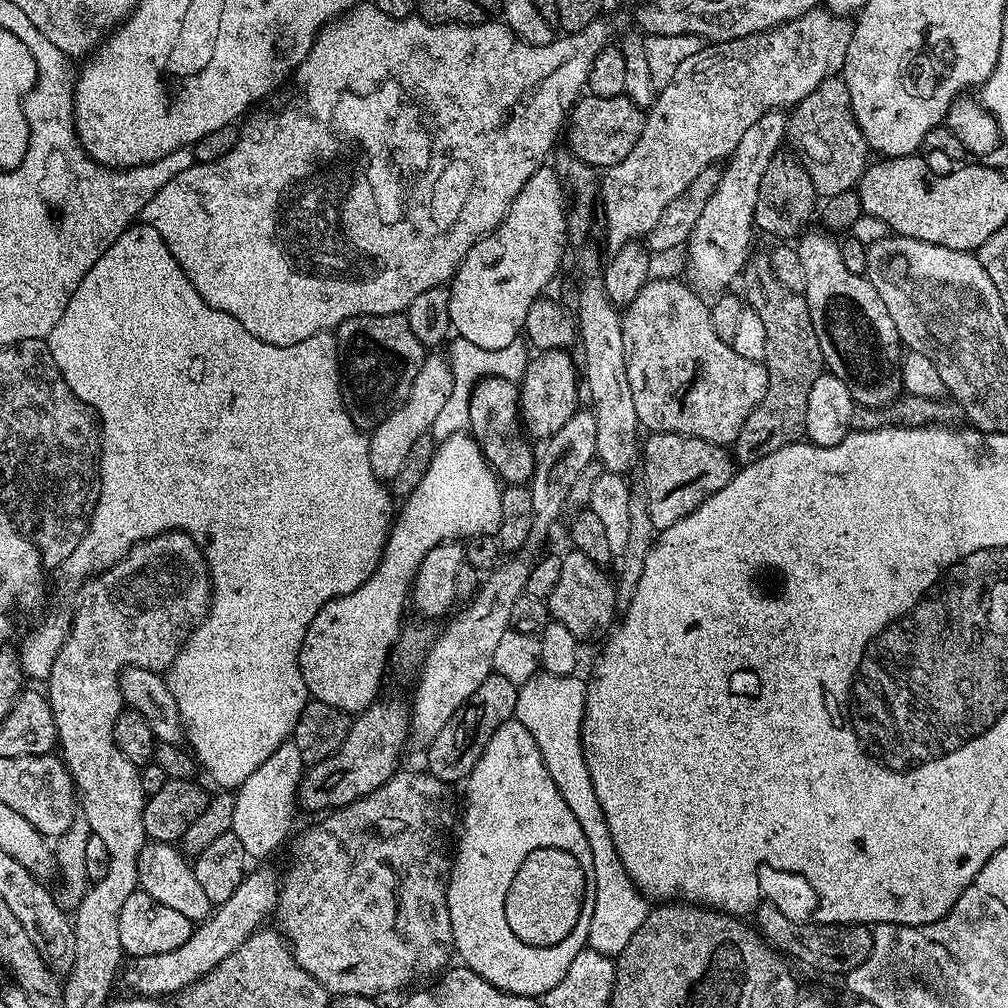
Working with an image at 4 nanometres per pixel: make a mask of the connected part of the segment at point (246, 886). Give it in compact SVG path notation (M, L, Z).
M255 868L245 875L238 890L234 890L226 902L215 905L212 915L193 927L190 938L178 946L178 950L131 957L119 973L119 983L124 983L130 990L128 992L137 997L164 998L170 992L183 992L207 972L214 970L214 966L218 966L226 954L234 954L234 950L238 950L238 946L242 946L242 942L246 942L246 938L250 938L250 934L254 934L267 921L264 919L267 916L269 919L275 913L276 903L280 901L281 877L276 877L272 868Z

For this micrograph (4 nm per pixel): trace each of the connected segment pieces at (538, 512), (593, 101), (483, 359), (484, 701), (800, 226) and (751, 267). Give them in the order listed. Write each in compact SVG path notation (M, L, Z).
M586 408L577 409L571 416L570 421L562 426L555 435L549 437L545 443L544 452L537 457L536 468L529 480L530 499L534 506L534 526L530 526L530 538L528 539L527 551L539 553L552 523L559 518L568 508L570 488L579 473L595 459L597 444L596 416Z
M584 94L571 105L570 115L566 120L567 147L582 162L592 165L597 170L613 168L638 142L644 129L645 113L626 95L602 98Z
M459 338L453 339L451 344L452 389L450 390L450 398L446 398L446 406L442 406L438 418L434 418L432 423L431 435L437 441L445 440L453 432L459 432L465 427L468 399L472 397L472 389L475 388L477 380L482 380L485 376L497 376L518 382L524 376L530 359L529 349L520 342L510 346L502 346L502 350L482 350L482 346L474 346L474 342L466 342Z
M495 674L486 678L474 694L470 694L468 701L456 711L454 718L442 726L438 738L426 750L428 756L427 775L441 780L448 785L455 785L468 779L469 774L474 770L478 758L482 758L482 750L486 750L486 742L505 722L513 719L516 715L516 689L517 685L511 684L506 678Z
M791 151L777 152L759 183L758 202L755 203L753 216L755 227L773 236L773 241L788 242L799 237L809 227L808 219L811 216L813 219L817 212L818 197L810 174Z
M753 251L742 271L747 307L762 318L766 329L766 350L762 361L768 372L766 394L762 402L746 418L738 438L731 445L730 452L737 465L753 464L774 450L782 450L805 439L806 401L810 398L810 386L820 373L825 371L822 346L818 346L818 334L814 334L814 322L810 322L810 310L803 295L786 290L770 266L768 252Z

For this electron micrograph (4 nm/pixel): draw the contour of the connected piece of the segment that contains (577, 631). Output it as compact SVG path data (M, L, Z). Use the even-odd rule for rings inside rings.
M568 550L563 553L563 558L558 582L546 601L548 615L555 623L566 626L566 630L574 634L577 642L596 639L599 641L611 633L618 616L613 577L608 577L604 573L607 571L601 565L590 562L590 558L586 558L586 554L581 552Z

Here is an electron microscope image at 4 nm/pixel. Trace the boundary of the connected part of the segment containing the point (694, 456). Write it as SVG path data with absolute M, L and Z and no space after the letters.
M676 432L651 433L642 444L642 479L646 482L646 506L650 510L650 522L654 522L657 530L663 530L674 526L682 518L686 518L706 498L718 494L726 482L730 482L734 475L734 460L727 447L711 444L705 440L699 440L693 436L680 436Z

